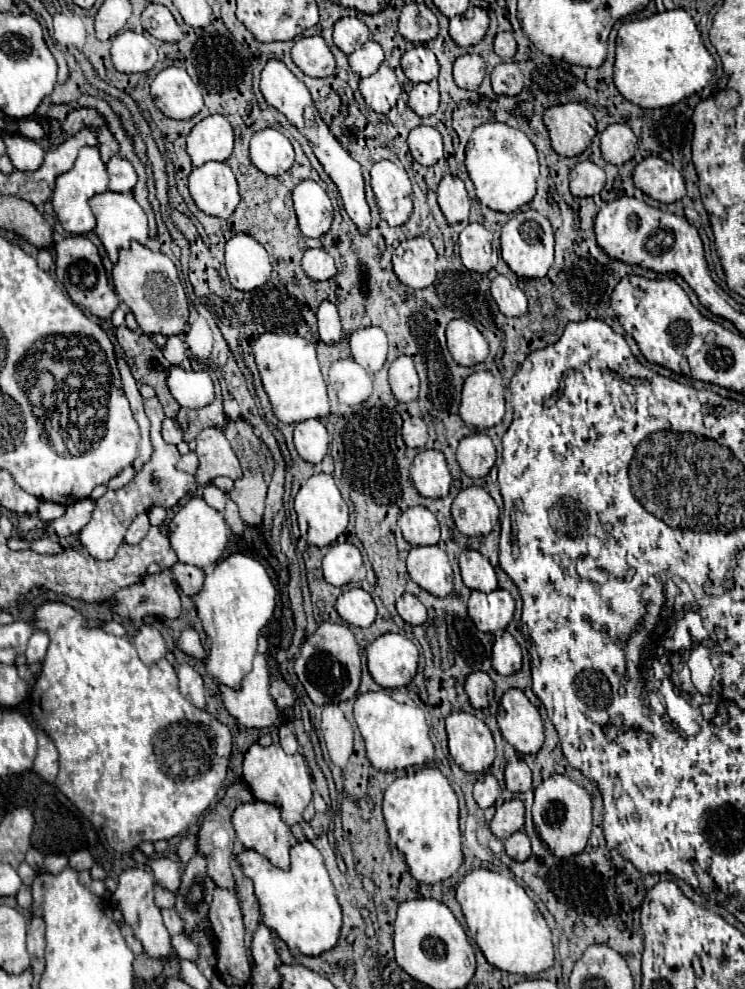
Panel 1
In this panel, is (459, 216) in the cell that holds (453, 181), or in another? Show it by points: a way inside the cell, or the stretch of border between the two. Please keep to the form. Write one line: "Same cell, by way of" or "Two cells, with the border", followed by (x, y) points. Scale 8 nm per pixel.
Same cell, by way of (457, 199)

